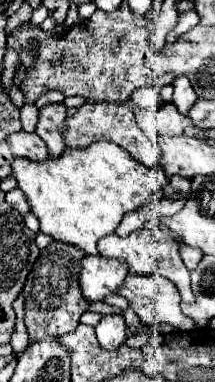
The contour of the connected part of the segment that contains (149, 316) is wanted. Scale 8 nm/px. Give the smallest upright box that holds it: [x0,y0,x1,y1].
[116,275,196,331]

